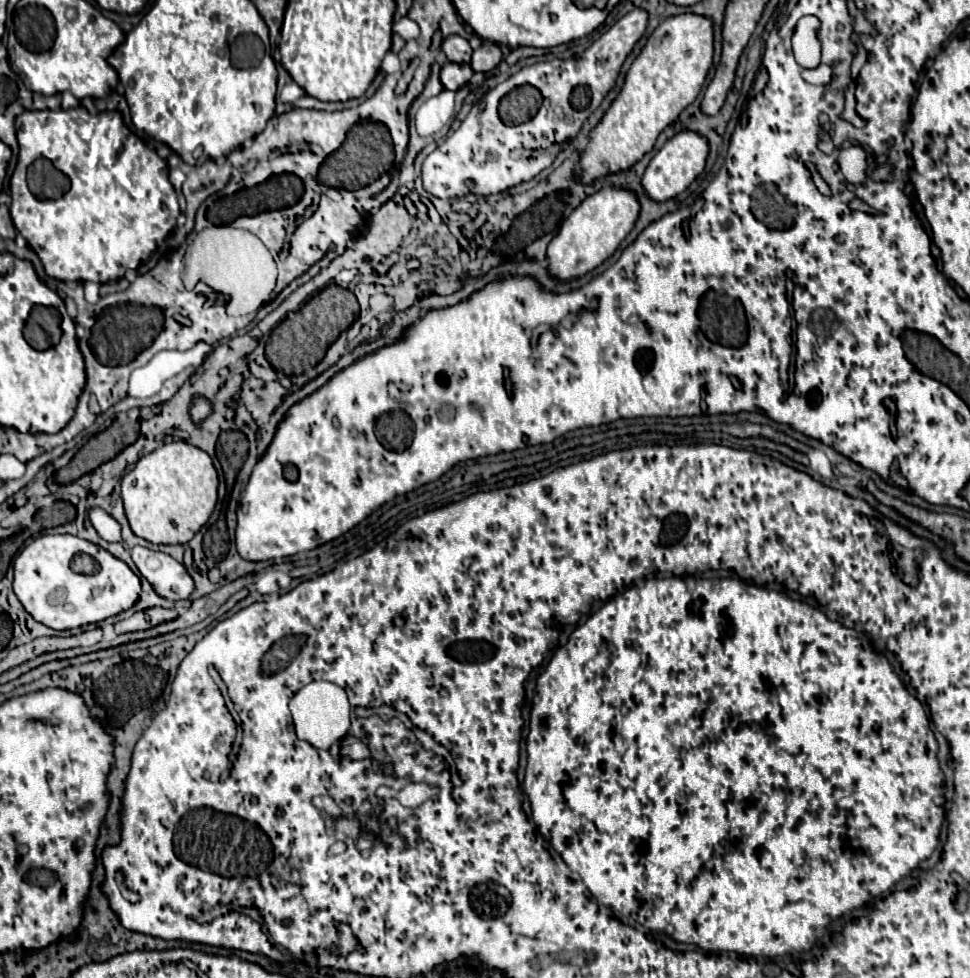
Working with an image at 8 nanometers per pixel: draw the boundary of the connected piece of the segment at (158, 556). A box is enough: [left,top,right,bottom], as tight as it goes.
[132,547,194,599]

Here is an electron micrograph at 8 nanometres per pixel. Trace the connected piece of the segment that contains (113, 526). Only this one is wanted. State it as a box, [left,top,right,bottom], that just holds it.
[88,507,122,543]

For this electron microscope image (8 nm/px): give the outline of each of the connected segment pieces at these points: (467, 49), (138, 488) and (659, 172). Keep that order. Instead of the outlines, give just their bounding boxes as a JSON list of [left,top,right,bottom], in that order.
[[442,35,472,63],[122,441,218,543],[642,131,708,201]]

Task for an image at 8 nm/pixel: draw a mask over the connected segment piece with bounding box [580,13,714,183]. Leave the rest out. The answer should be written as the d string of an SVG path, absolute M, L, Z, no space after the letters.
M680 13L664 19L634 59L616 101L592 131L592 139L580 157L580 181L592 183L606 173L618 173L640 161L654 147L658 133L674 123L682 109L698 97L712 59L714 27L710 17Z

